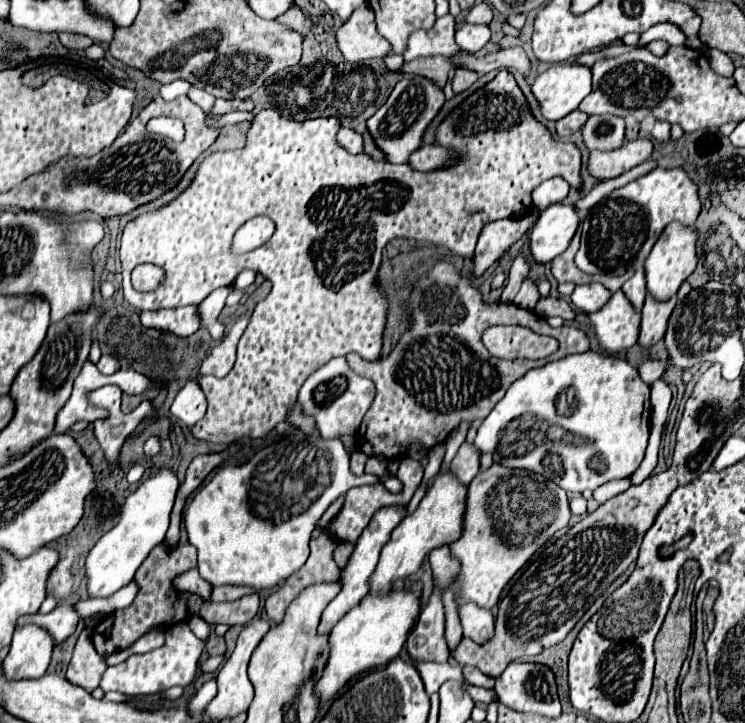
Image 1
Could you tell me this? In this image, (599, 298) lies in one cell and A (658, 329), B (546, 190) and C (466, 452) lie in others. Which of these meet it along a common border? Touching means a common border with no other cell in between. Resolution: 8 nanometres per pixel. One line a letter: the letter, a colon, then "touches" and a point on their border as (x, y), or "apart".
A: apart
B: apart
C: apart

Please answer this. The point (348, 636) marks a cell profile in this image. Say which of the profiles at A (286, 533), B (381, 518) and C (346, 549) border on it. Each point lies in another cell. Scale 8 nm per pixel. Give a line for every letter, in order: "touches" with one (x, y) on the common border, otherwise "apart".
A: apart
B: touches (349, 610)
C: apart

